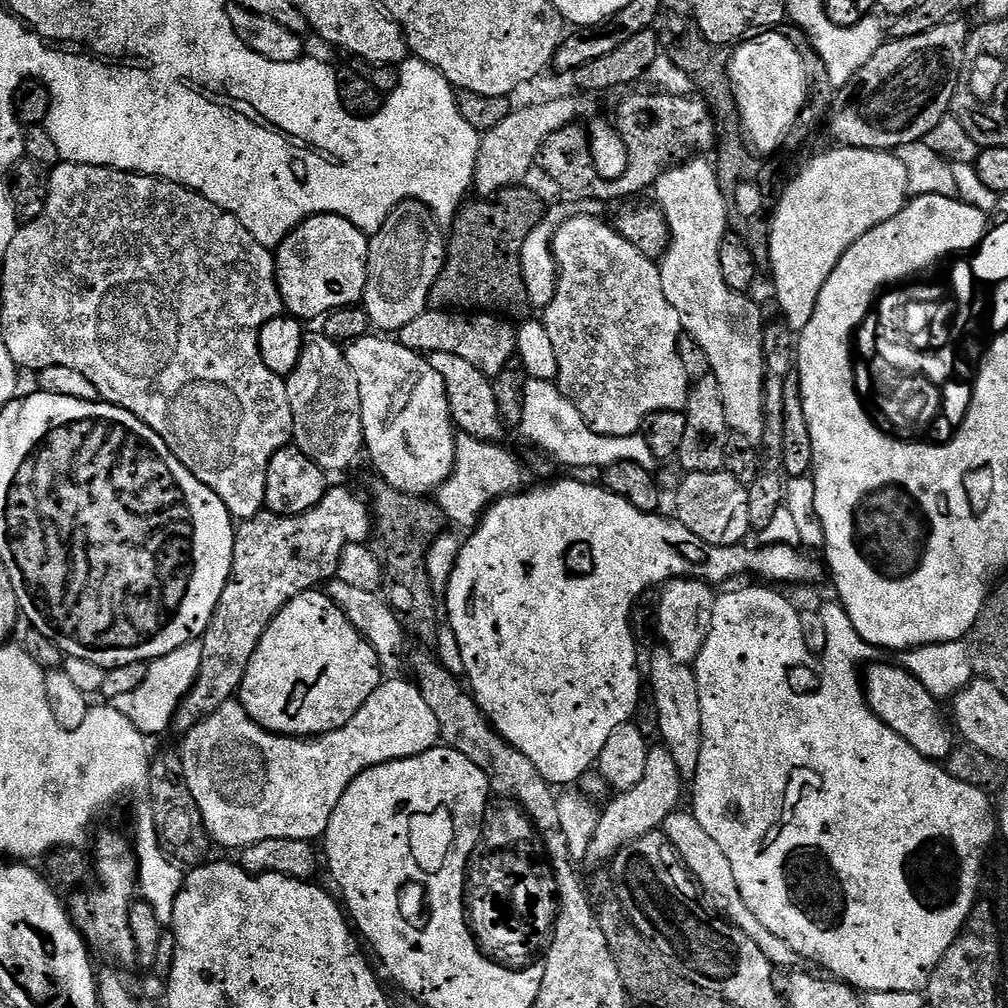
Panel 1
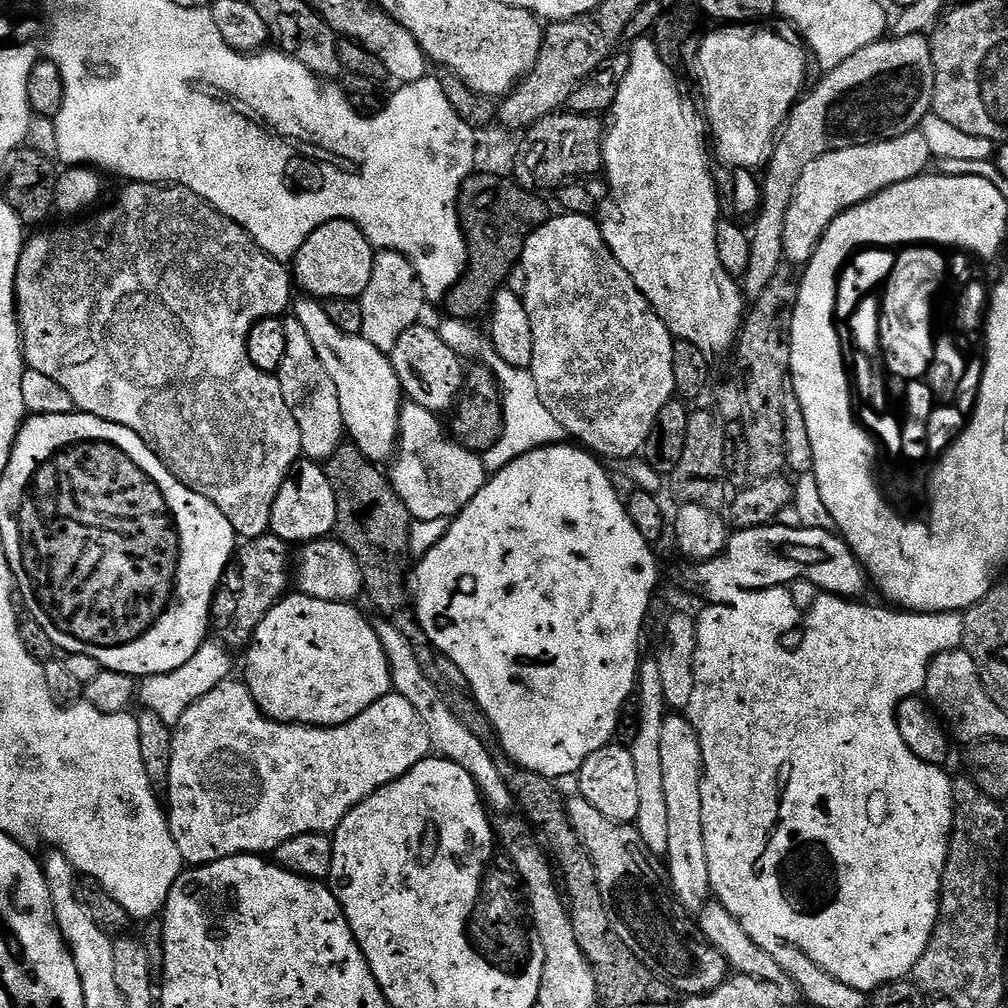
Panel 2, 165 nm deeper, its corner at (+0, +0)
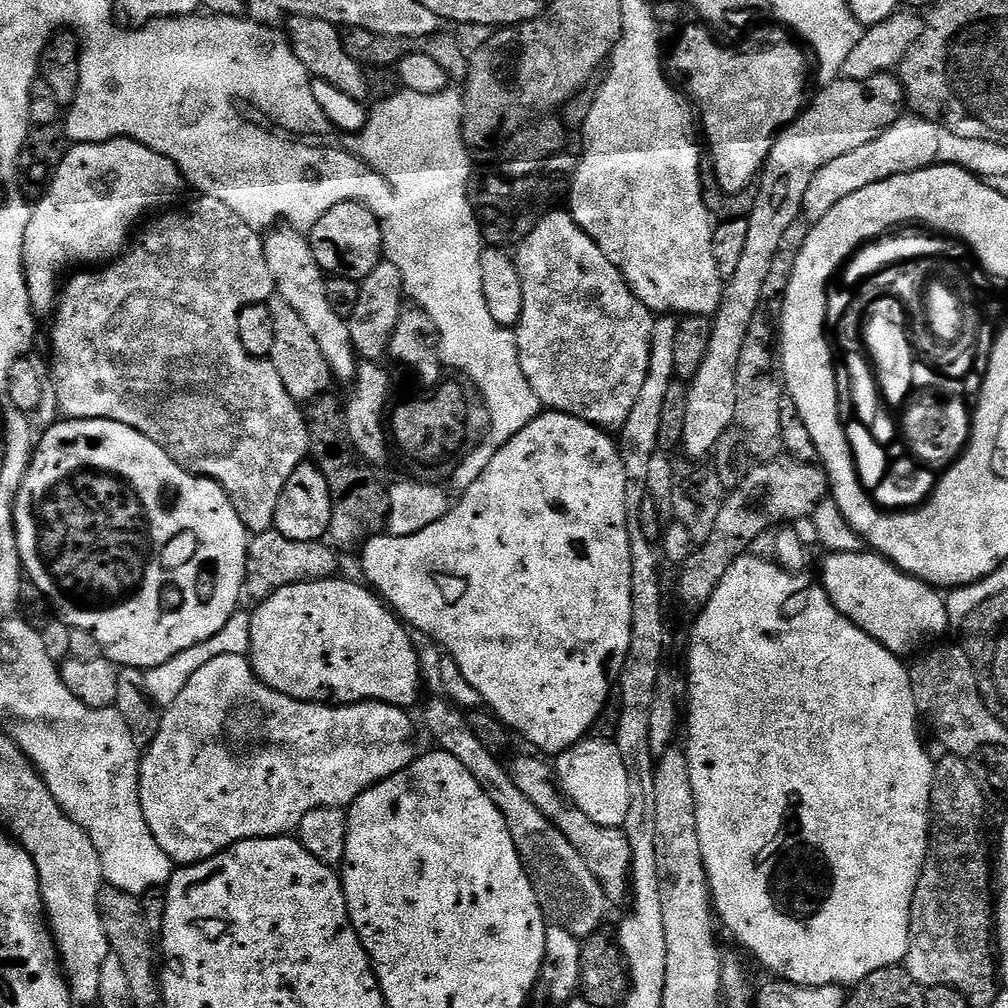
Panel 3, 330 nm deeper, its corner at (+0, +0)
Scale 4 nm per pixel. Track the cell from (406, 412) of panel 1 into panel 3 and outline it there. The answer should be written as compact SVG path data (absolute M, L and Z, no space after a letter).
M282 226L269 231L263 237L263 242L270 274L274 274L276 295L290 302L290 307L298 314L298 318L302 318L310 334L314 334L314 342L318 342L322 358L326 358L326 362L332 367L333 377L337 381L355 381L358 357L356 348L352 345L348 322L345 317L334 314L330 302L326 302L326 273L318 266L312 248L308 245L307 235L297 232L295 228Z

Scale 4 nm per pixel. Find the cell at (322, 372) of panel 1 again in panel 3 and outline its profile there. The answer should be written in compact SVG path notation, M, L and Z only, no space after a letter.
M273 296L267 303L270 314L274 318L274 350L270 357L274 370L278 370L278 378L282 378L282 386L286 386L289 394L297 402L315 401L316 397L323 396L334 384L332 367L322 358L322 350L318 342L314 342L314 334L303 324L302 318L280 296Z

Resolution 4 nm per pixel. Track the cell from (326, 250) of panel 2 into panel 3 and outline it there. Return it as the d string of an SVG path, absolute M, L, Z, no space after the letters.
M353 200L334 206L307 233L318 266L328 276L341 276L351 280L364 280L378 266L384 256L384 239L380 220L364 204Z

